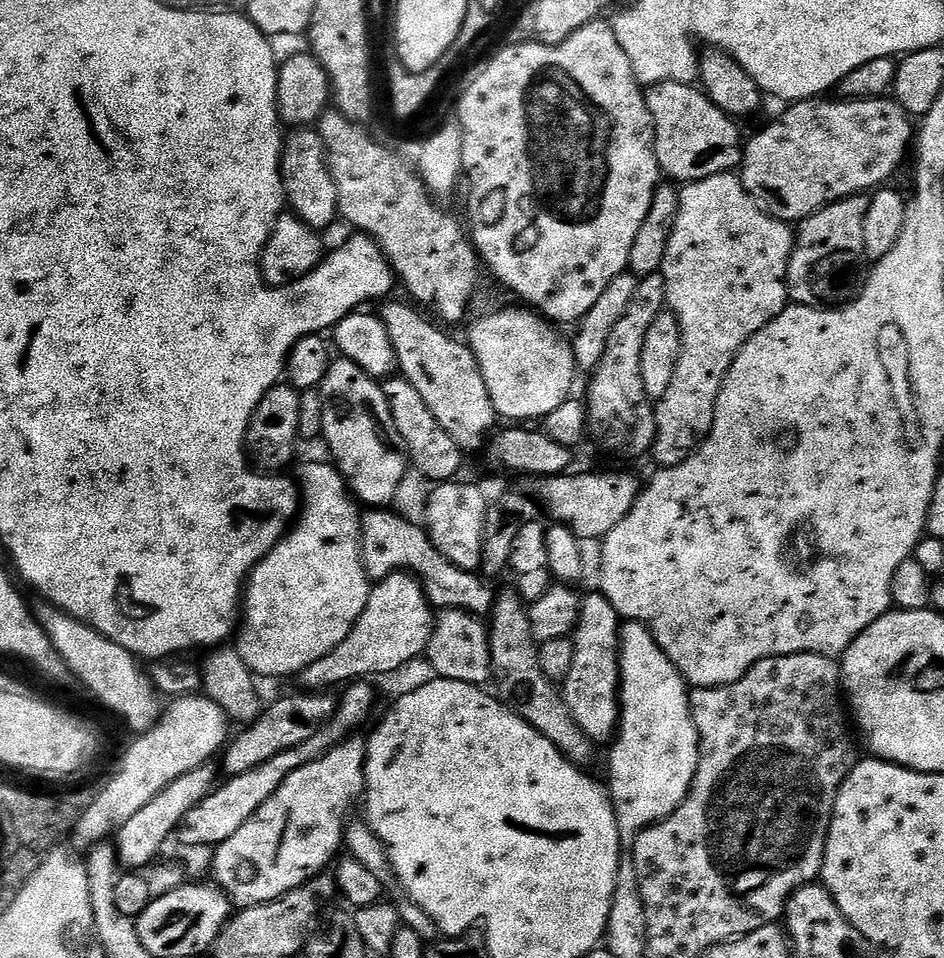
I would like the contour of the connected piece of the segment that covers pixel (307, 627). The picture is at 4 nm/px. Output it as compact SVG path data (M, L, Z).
M312 460L294 472L302 493L298 519L274 546L274 550L258 562L244 590L242 619L234 636L234 647L242 662L246 662L252 673L260 678L295 677L303 668L310 666L310 662L318 662L318 658L330 654L338 642L352 633L362 610L366 610L368 605L370 581L364 569L360 539L362 512L350 495L348 482L340 469L335 463L325 460Z

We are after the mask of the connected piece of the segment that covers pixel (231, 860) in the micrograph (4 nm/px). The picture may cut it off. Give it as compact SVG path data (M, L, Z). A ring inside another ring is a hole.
M357 734L351 736L349 740L343 740L338 746L334 746L334 750L330 750L322 758L318 758L314 762L310 762L306 766L302 766L298 770L294 770L294 774L290 774L290 778L286 778L286 782L282 782L282 786L278 786L278 790L274 790L274 794L270 794L270 798L266 798L266 802L262 802L262 806L258 806L258 810L246 822L246 826L241 826L237 832L230 838L226 838L226 842L216 845L212 856L212 876L216 887L221 888L227 894L229 900L237 909L249 908L250 906L258 906L266 902L274 902L274 898L282 898L282 894L290 894L290 890L301 888L303 884L307 884L310 880L315 880L317 876L325 871L324 868L328 863L331 865L337 859L336 851L342 848L344 844L345 827L349 823L350 816L348 811L356 804L356 799L365 795L364 786L364 767L368 761L368 742L363 735Z

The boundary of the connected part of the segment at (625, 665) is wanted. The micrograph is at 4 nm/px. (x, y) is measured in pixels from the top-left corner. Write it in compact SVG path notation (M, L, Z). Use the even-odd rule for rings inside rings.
M625 623L620 629L620 727L610 744L612 753L608 756L608 780L606 779L608 797L612 799L614 814L618 822L621 849L631 849L636 836L642 834L644 828L654 826L658 822L665 820L670 814L674 814L678 810L678 806L682 806L682 802L694 782L694 774L698 770L698 762L700 761L700 735L694 726L692 707L688 701L689 695L690 688L684 676L674 666L674 662L670 662L668 655L660 649L658 642L652 637L652 633L649 632L647 624Z

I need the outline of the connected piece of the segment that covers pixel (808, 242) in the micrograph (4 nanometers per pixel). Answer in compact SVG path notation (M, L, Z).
M864 194L847 196L846 199L838 200L834 204L828 204L812 216L799 221L794 232L792 257L788 263L788 295L793 305L804 304L807 308L827 310L851 304L856 299L858 289L862 284L860 264L865 263L862 222L866 222L868 202L869 197Z

